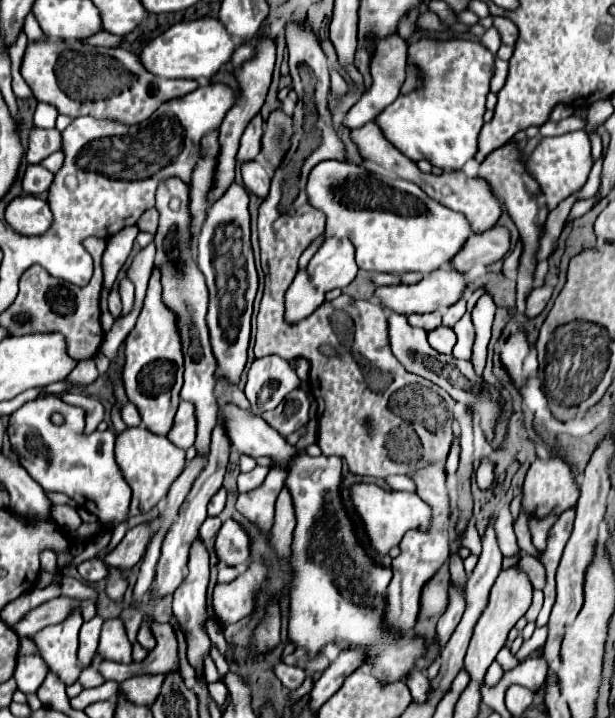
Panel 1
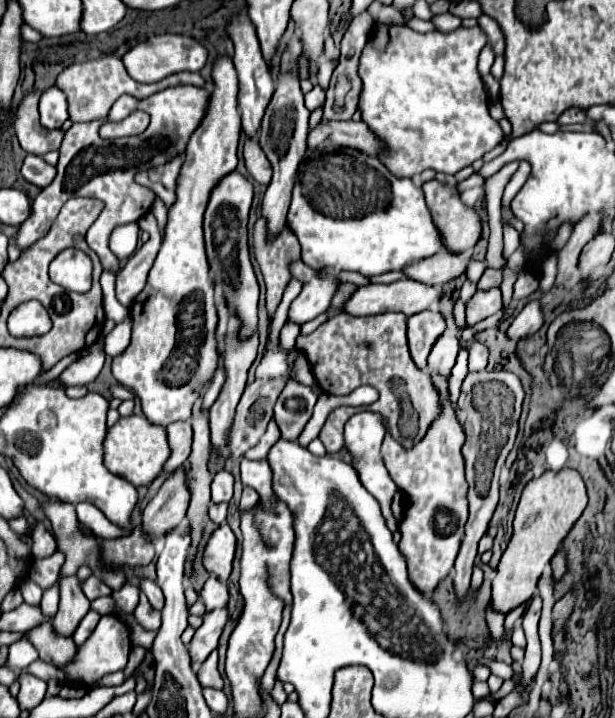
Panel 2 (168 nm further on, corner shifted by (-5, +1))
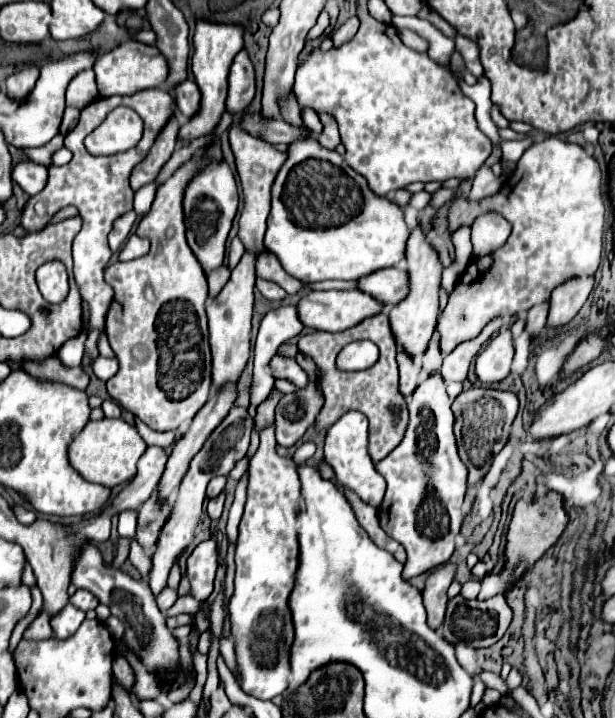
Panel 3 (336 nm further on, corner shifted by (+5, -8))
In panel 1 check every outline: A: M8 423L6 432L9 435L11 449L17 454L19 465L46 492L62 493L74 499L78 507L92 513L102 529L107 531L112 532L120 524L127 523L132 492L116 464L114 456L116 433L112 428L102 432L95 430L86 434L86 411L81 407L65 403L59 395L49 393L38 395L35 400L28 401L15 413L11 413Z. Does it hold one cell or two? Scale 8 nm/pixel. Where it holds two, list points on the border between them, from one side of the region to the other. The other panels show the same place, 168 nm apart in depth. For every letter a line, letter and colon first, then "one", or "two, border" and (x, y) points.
A: one

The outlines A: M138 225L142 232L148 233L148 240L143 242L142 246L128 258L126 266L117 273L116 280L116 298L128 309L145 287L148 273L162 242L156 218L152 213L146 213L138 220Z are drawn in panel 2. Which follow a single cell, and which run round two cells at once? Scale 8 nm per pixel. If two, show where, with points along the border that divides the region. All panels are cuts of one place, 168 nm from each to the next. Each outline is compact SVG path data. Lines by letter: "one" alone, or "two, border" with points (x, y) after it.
A: one

